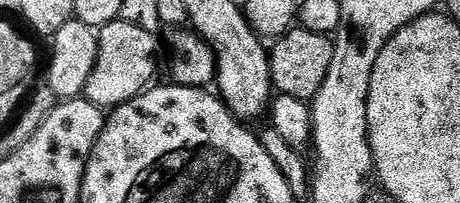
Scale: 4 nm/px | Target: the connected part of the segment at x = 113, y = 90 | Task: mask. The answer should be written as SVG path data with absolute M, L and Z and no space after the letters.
M118 20L97 30L97 59L83 95L102 108L116 108L138 98L154 85L157 74L157 37L154 31Z

